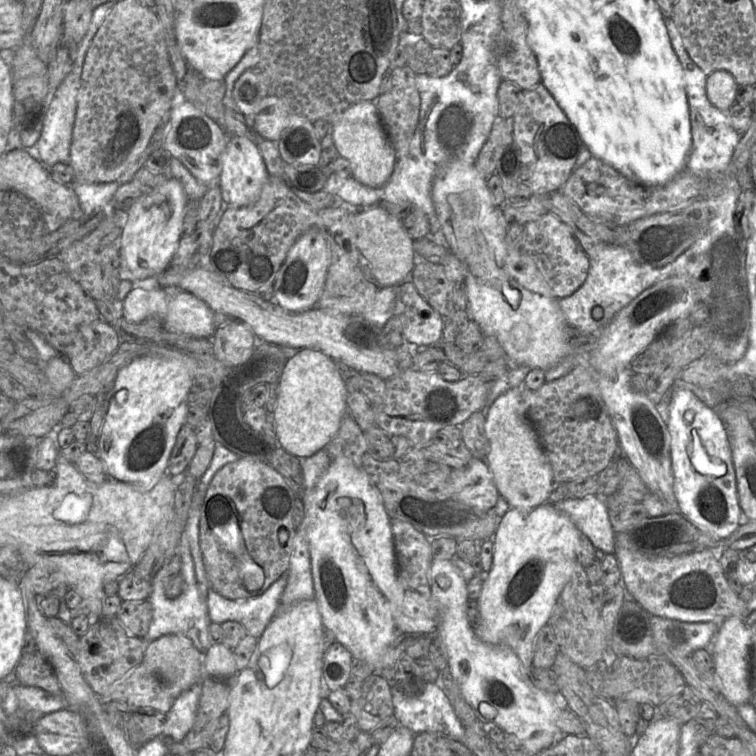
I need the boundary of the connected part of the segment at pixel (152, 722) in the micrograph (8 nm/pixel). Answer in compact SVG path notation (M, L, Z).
M152 707L139 708L133 713L123 713L123 732L127 741L134 747L141 747L160 736L166 714Z

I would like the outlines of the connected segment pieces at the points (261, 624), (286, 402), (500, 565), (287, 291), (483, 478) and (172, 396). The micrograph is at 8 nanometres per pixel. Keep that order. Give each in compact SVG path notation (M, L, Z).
M284 574L260 595L236 600L227 599L210 588L207 597L210 620L220 625L225 621L239 622L245 627L247 634L259 639L280 607L286 584L287 574Z
M302 348L286 361L279 387L274 411L278 445L296 457L309 457L325 448L337 433L341 420L347 413L347 390L335 361L321 350Z
M546 502L529 511L510 508L500 519L492 537L493 564L485 576L478 598L480 621L474 631L484 643L511 648L528 671L533 667L535 638L548 623L557 599L578 563L576 556L580 533L568 516L557 511L553 504Z
M312 228L302 234L289 249L276 275L273 283L276 303L293 312L315 307L324 289L331 259L330 247L319 229Z
M474 457L467 466L452 469L450 483L452 498L480 512L490 511L500 496L486 461Z
M144 355L119 370L98 436L98 456L110 478L134 486L149 486L167 473L170 453L185 424L187 396L193 384L190 359Z

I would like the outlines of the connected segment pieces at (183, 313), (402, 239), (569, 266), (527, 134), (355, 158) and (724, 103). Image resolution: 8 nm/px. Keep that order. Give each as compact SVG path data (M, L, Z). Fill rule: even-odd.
M147 278L135 282L135 287L123 300L123 318L128 322L142 323L151 316L157 316L168 332L195 338L211 338L213 336L216 331L214 314L213 310L202 299L178 288L162 288L158 285L157 278Z
M357 205L355 213L349 213L357 237L357 247L361 255L370 262L378 287L398 286L410 277L415 263L415 252L413 249L414 240L405 230L401 219L387 213L377 205L372 206L365 212L358 212Z
M552 213L525 224L526 240L523 250L528 254L556 298L572 295L585 282L590 260L578 244L572 230Z
M542 82L524 92L513 116L512 138L520 149L522 163L528 168L527 184L536 195L560 191L575 169L584 144L575 126Z
M359 102L346 109L330 131L340 156L350 163L352 177L365 186L378 188L390 178L396 153L380 120L375 102Z
M723 70L707 75L706 94L708 100L721 111L728 111L736 103L738 84L733 76Z

